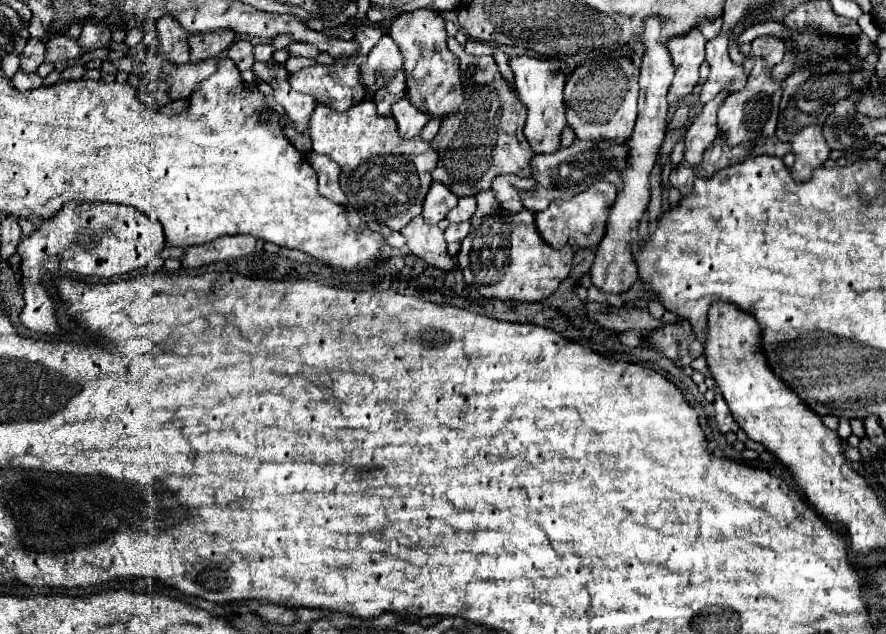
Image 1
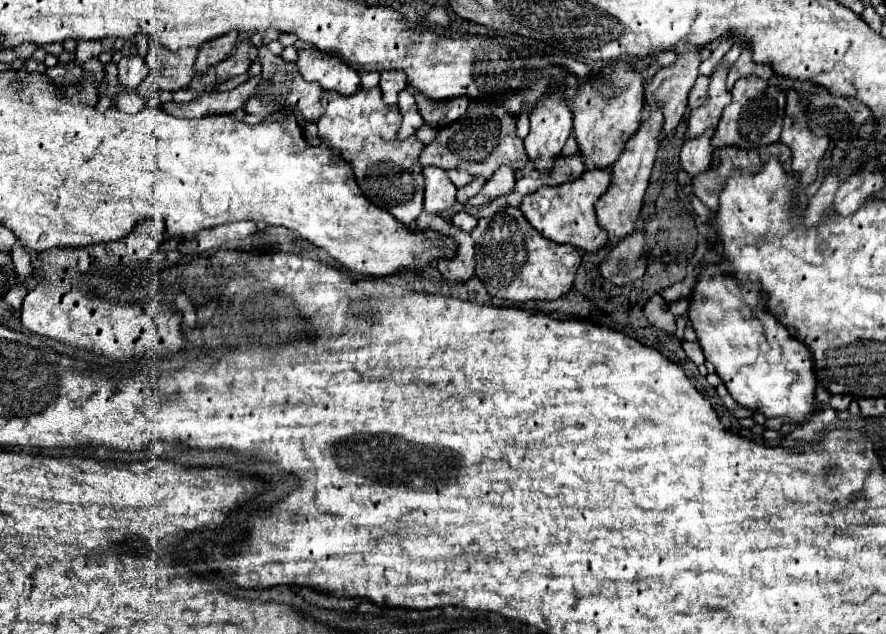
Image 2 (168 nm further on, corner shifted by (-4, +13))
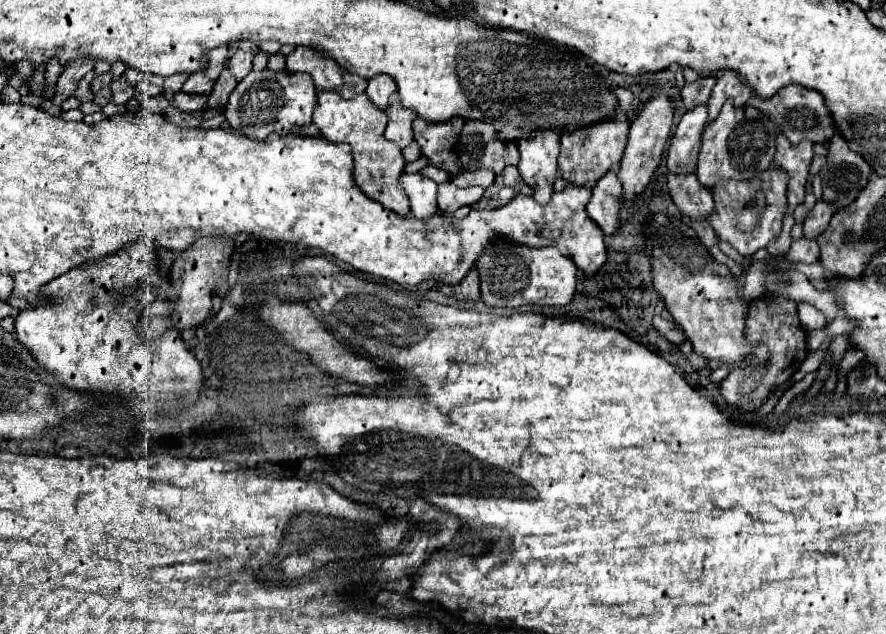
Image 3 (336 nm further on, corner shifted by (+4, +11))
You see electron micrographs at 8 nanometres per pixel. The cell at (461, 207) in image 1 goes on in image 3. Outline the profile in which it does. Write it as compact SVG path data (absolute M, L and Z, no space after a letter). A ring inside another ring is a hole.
M475 170L475 172L463 172L463 174L459 174L457 178L453 178L453 182L459 188L469 188L469 186L487 188L487 186L493 184L493 178L495 178L495 174L491 170Z

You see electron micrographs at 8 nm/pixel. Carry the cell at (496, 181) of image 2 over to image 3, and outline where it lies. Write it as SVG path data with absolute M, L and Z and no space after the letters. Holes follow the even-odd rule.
M447 182L447 184L439 186L437 202L439 202L441 210L445 210L447 214L451 214L451 212L455 212L461 206L471 206L477 200L481 200L483 192L485 190L477 188L477 186L473 186L473 188L457 188L455 184Z

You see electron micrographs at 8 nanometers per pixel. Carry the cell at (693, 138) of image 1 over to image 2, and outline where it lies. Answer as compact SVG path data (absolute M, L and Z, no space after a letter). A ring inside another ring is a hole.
M705 130L697 140L687 140L681 148L681 168L689 174L701 174L711 168L711 138L715 130Z

